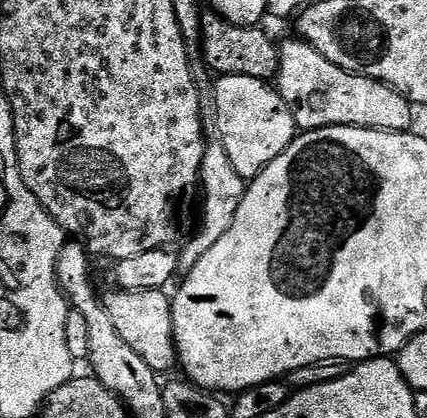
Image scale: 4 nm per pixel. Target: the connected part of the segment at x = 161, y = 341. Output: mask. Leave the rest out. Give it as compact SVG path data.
M113 290L102 296L102 305L108 310L108 318L116 325L120 338L152 366L159 374L170 372L178 364L178 348L174 345L174 309L160 298L158 292L124 292Z

